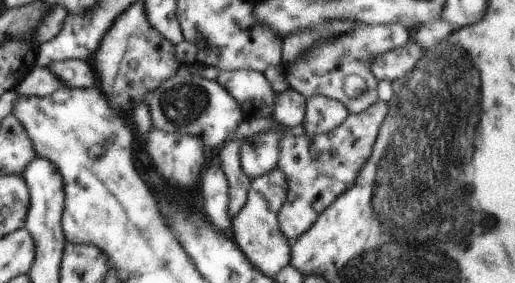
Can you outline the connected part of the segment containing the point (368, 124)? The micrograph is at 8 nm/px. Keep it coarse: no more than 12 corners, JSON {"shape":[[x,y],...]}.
{"shape":[[389,103],[327,133],[285,131],[278,218],[290,245],[356,184]]}

